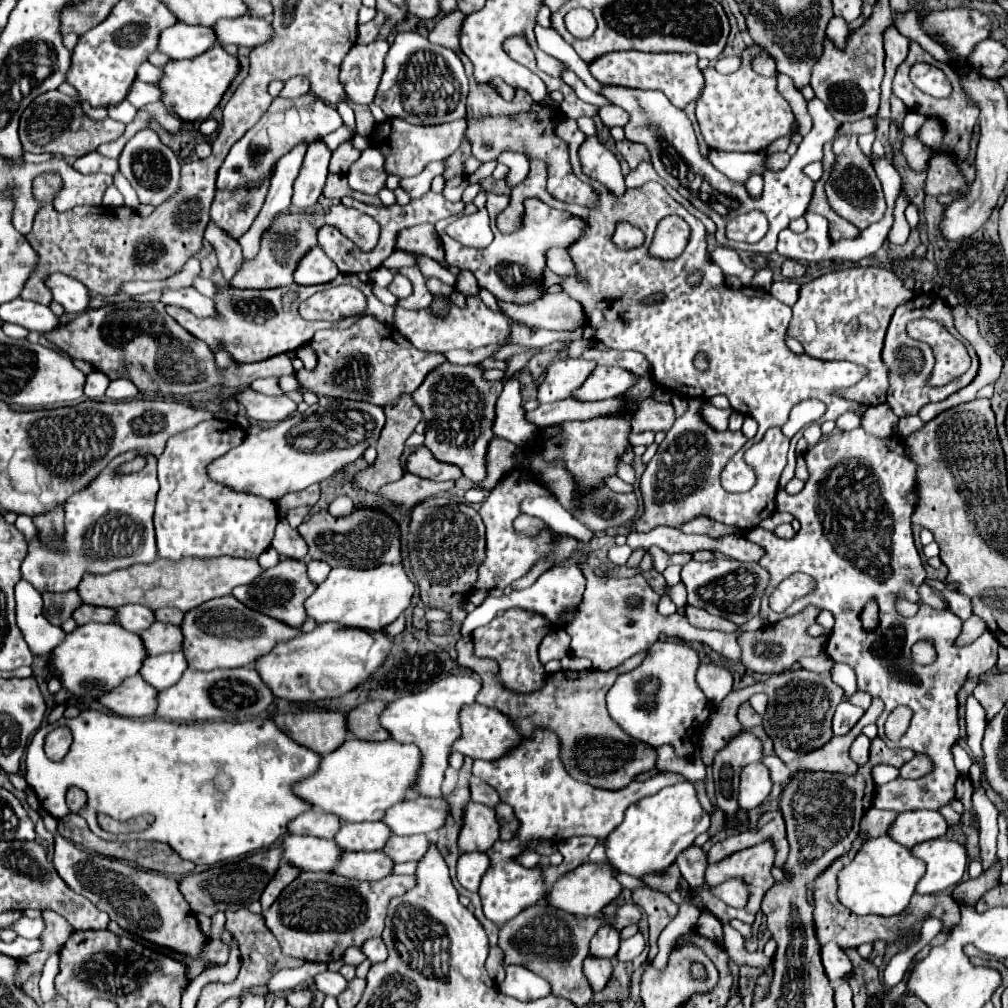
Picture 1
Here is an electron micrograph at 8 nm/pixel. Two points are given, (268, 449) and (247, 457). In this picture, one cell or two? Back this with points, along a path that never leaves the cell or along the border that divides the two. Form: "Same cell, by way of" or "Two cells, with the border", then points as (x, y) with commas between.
Same cell, by way of (257, 452)

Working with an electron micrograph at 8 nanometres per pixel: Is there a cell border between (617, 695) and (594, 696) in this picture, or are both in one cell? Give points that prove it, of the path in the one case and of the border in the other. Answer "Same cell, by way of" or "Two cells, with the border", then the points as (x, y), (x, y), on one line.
Two cells, with the border (648, 652), (637, 668), (618, 674), (614, 685), (608, 690), (605, 699), (610, 718), (626, 734), (656, 749)

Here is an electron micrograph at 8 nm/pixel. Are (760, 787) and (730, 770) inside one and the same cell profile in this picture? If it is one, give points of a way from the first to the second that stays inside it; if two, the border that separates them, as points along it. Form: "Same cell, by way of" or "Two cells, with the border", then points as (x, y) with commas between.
Two cells, with the border (739, 809), (736, 797), (740, 774), (748, 764), (762, 761)

